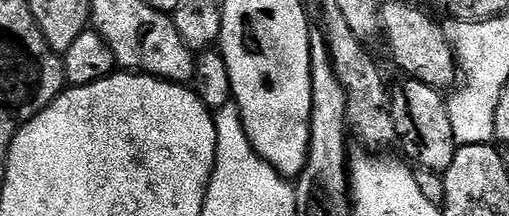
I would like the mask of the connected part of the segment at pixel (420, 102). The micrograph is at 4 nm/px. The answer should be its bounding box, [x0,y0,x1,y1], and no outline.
[391,80,458,175]

